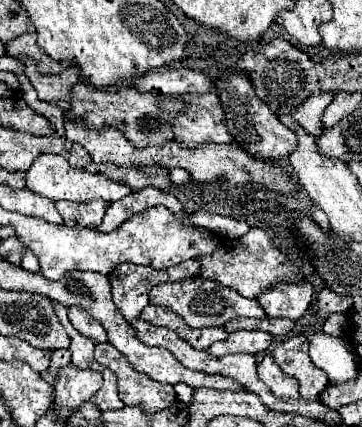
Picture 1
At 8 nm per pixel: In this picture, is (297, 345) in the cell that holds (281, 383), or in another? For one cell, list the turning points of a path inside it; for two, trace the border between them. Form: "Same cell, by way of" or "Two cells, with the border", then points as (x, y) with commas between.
Two cells, with the border (270, 352), (273, 354), (276, 364), (282, 369), (282, 372), (293, 376), (299, 382), (300, 398)

